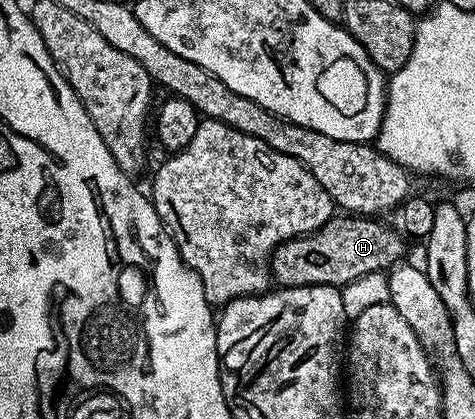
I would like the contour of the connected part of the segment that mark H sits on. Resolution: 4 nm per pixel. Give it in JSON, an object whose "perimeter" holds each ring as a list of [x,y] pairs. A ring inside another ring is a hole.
{"perimeter":[[[334,215],[321,229],[283,241],[272,253],[273,282],[285,289],[303,285],[343,287],[362,275],[391,269],[405,260],[406,237],[399,228],[391,229],[380,221],[372,215]]]}

